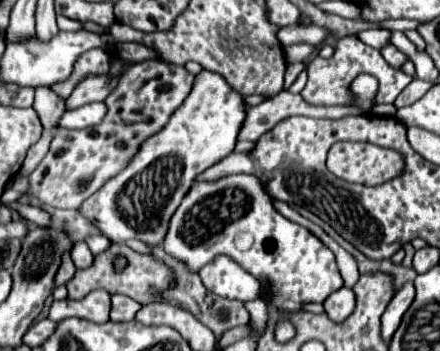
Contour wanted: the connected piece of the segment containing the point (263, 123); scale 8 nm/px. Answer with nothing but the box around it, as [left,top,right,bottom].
[235,91,363,151]

